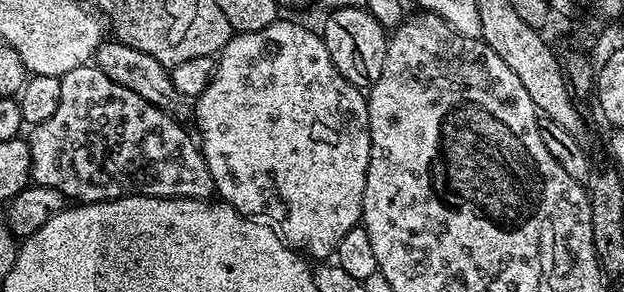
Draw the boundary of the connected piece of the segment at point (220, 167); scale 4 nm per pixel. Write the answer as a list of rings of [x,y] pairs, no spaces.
[[[282,17],[267,28],[255,32],[231,34],[228,45],[217,56],[214,79],[208,85],[208,89],[204,89],[204,93],[198,96],[192,107],[193,122],[198,122],[196,135],[200,140],[202,156],[208,165],[208,173],[212,173],[217,198],[235,207],[242,215],[273,225],[282,238],[303,256],[311,260],[318,259],[314,261],[329,260],[337,252],[344,233],[348,233],[348,229],[359,226],[362,218],[366,170],[370,164],[370,118],[366,101],[367,96],[360,88],[352,85],[342,76],[340,69],[332,65],[328,45],[324,45],[321,34],[317,30],[309,31],[308,28],[301,27],[298,23],[289,23],[285,17]]]

